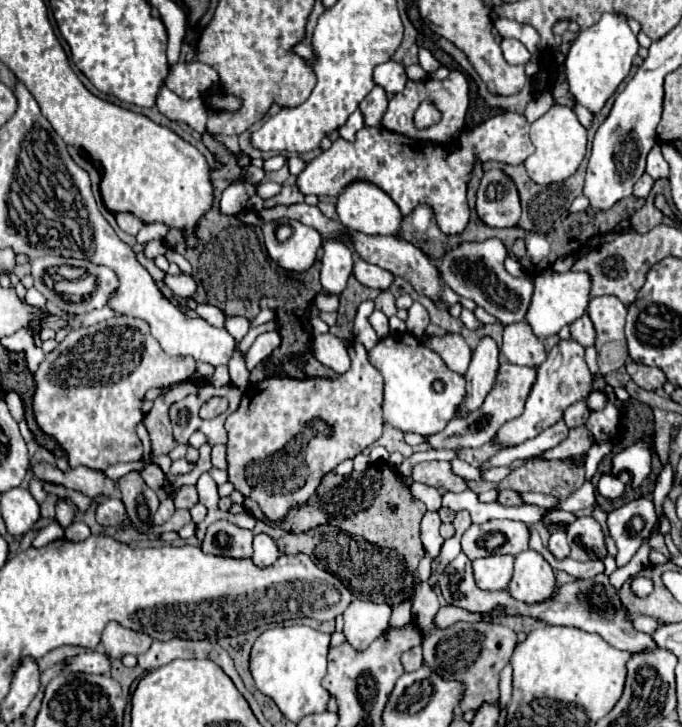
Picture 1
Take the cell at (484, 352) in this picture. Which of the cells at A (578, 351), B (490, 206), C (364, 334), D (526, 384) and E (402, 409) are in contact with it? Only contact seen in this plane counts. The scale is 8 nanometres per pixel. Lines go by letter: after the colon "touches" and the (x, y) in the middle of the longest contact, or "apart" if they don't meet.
A: apart
B: apart
C: apart
D: touches (485, 395)
E: touches (463, 397)

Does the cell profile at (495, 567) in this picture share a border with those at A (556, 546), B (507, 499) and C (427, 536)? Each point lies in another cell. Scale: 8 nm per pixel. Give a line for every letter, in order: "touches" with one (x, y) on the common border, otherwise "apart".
A: apart
B: apart
C: apart

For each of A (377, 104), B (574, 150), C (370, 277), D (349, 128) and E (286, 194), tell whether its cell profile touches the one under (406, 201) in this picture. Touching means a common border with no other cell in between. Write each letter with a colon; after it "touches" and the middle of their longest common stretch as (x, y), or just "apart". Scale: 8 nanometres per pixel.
A: touches (373, 126)
B: touches (531, 142)
C: apart
D: touches (354, 138)
E: touches (299, 189)

